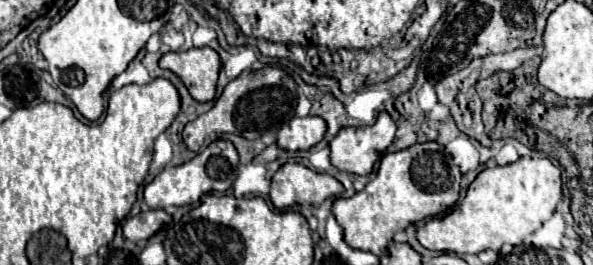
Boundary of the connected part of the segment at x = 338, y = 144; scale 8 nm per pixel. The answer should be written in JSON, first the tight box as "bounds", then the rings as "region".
{"bounds":[330,112,396,176],"region":[[[382,112],[372,126],[342,128],[330,142],[330,160],[338,170],[366,176],[384,156],[396,136],[396,124]]]}

